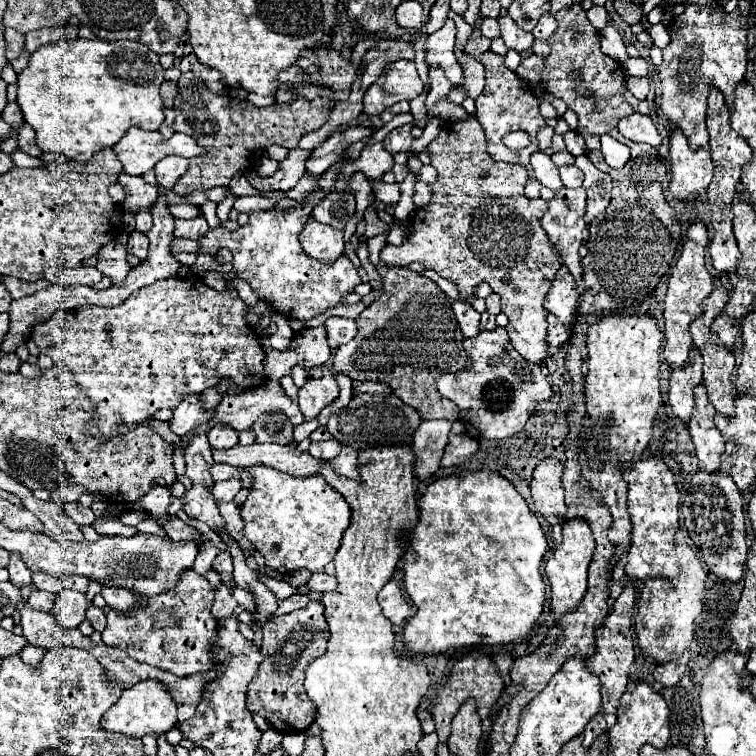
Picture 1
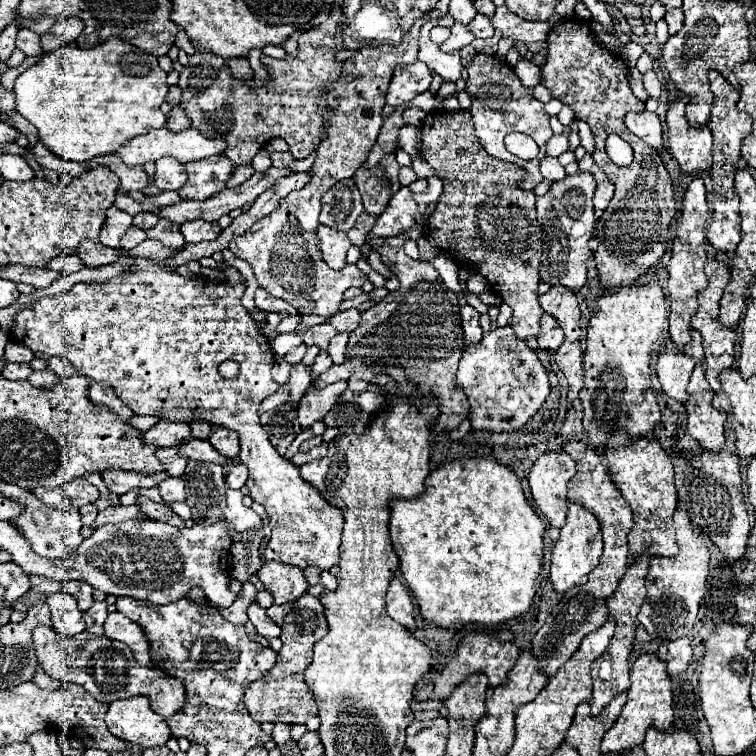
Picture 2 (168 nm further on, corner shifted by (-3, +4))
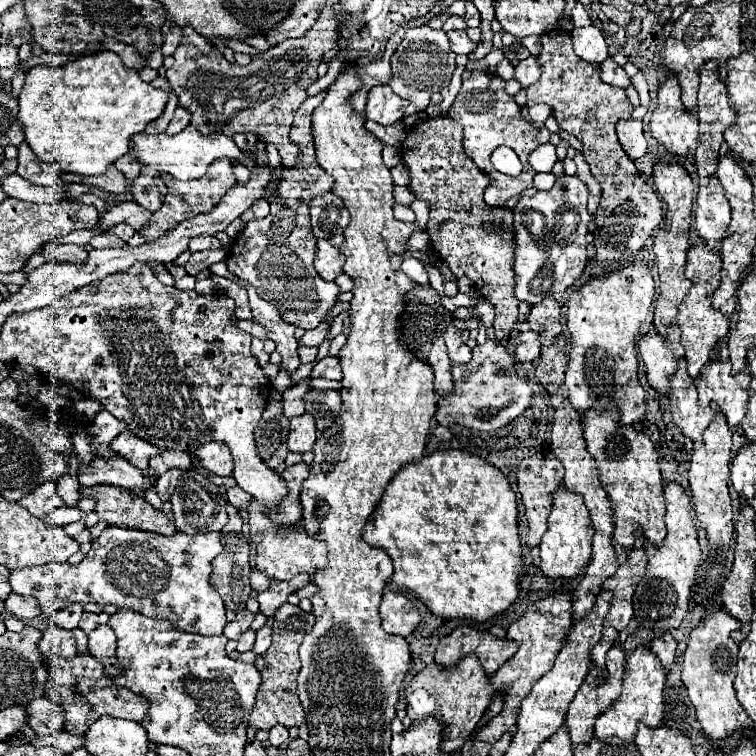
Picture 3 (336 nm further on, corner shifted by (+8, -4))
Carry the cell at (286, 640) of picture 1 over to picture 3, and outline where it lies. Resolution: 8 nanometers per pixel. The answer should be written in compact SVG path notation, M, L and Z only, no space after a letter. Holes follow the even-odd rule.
M283 604L281 608L277 608L271 626L273 642L265 654L255 658L255 668L261 672L261 684L257 692L257 704L249 718L249 726L255 726L259 730L271 730L275 724L285 724L287 728L291 728L299 726L305 720L303 708L297 698L297 674L299 674L297 652L305 634L313 628L313 624L315 618L309 612L303 612L299 606Z

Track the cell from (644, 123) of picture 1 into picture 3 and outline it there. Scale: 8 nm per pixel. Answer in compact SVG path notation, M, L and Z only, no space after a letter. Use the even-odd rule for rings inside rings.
M619 120L617 122L617 138L631 160L641 158L647 152L647 140L643 134L641 120Z

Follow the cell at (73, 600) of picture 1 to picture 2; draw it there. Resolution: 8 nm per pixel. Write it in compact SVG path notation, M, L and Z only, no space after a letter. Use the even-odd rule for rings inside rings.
M56 592L48 596L48 604L52 610L52 624L62 636L74 636L86 630L84 612L78 610L76 598L68 592Z

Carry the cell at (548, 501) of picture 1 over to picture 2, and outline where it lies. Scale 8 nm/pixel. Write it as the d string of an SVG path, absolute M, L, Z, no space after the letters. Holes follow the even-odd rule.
M546 452L534 462L528 474L534 502L538 504L550 526L556 528L562 528L566 524L566 490L568 480L576 474L576 464L572 464L568 458L564 460L564 456L564 452Z

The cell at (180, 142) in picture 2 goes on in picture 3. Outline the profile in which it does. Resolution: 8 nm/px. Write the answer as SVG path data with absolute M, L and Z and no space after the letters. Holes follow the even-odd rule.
M191 124L175 134L175 136L167 136L167 134L155 134L155 136L147 136L147 134L135 134L133 136L133 148L141 160L141 164L145 166L153 166L159 172L167 172L171 176L175 176L177 180L197 180L201 176L205 176L209 164L213 164L219 158L241 158L243 152L237 148L235 140L223 134L213 134L213 136L203 136L197 128L193 128Z

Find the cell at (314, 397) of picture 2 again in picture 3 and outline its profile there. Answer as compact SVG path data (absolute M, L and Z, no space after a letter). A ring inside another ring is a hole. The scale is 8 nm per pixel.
M309 414L291 420L291 430L289 430L289 440L287 440L287 446L291 452L305 454L313 448L315 440L317 440L315 424Z

